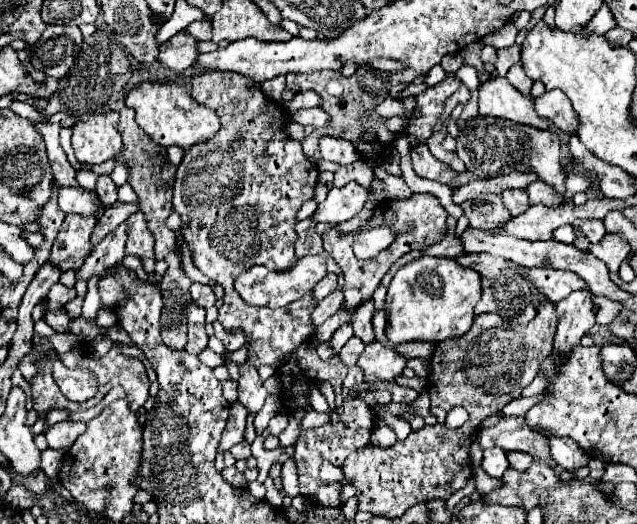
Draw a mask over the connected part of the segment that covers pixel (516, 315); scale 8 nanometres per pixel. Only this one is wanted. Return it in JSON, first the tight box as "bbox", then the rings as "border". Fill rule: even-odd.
{"bbox":[456,253,536,323],"border":[[[468,253],[468,255],[458,257],[456,261],[462,263],[464,267],[476,269],[482,277],[482,299],[476,305],[476,315],[480,315],[480,313],[504,313],[506,317],[516,319],[520,323],[522,321],[530,323],[534,319],[536,307],[532,303],[530,283],[522,275],[518,275],[516,271],[508,269],[506,261],[502,257],[494,257],[494,255],[488,255],[488,253]]]}

